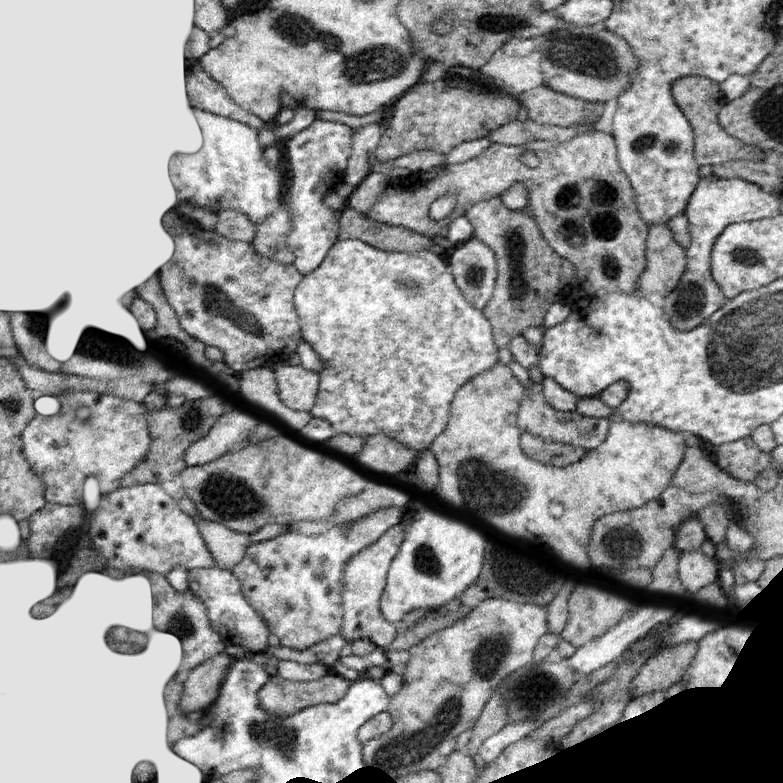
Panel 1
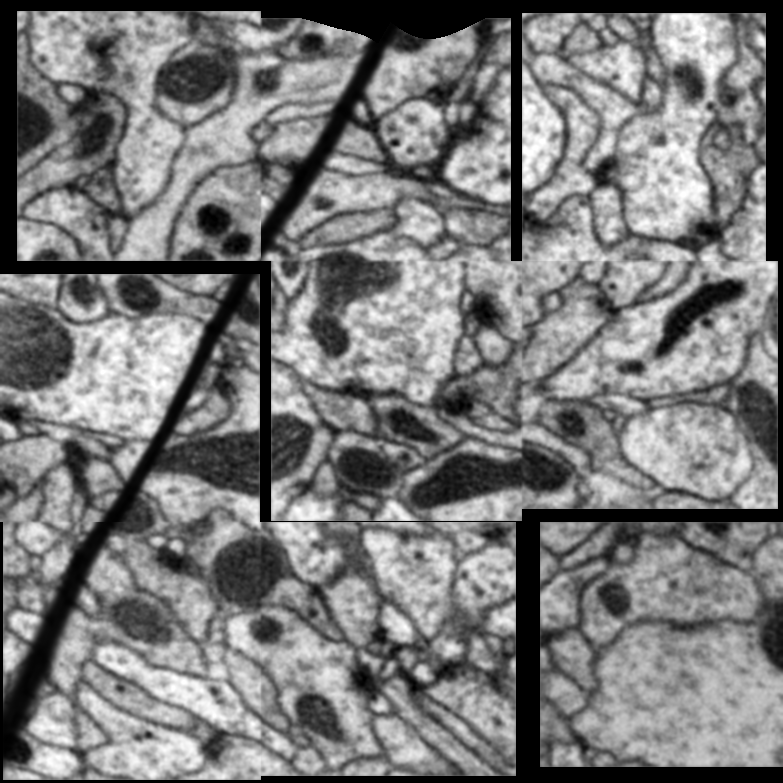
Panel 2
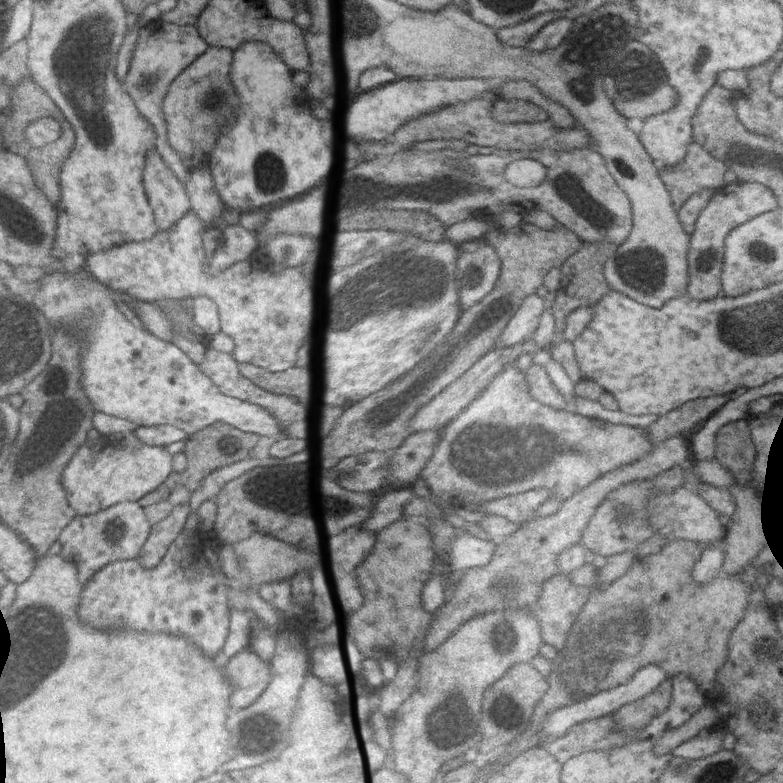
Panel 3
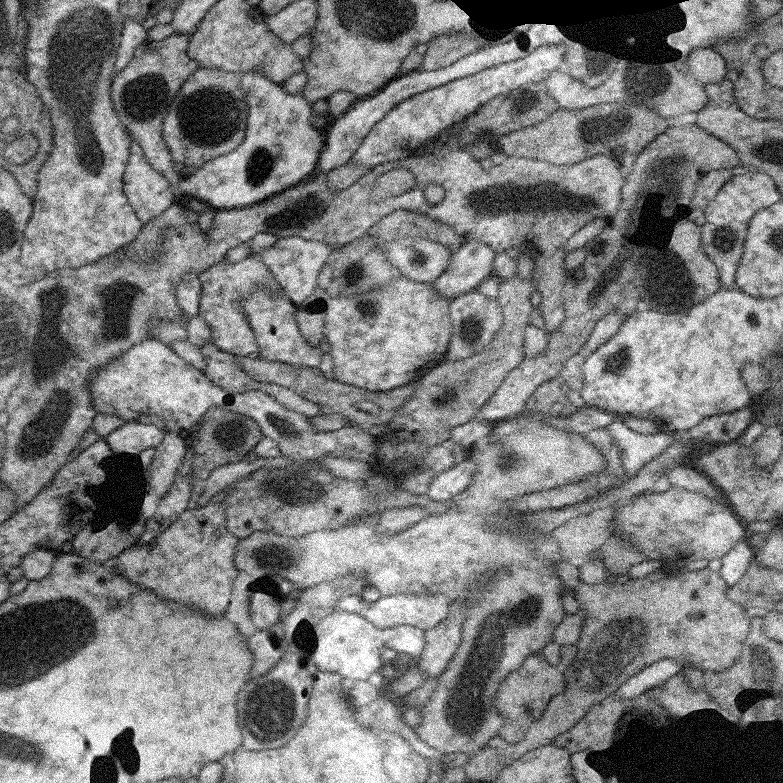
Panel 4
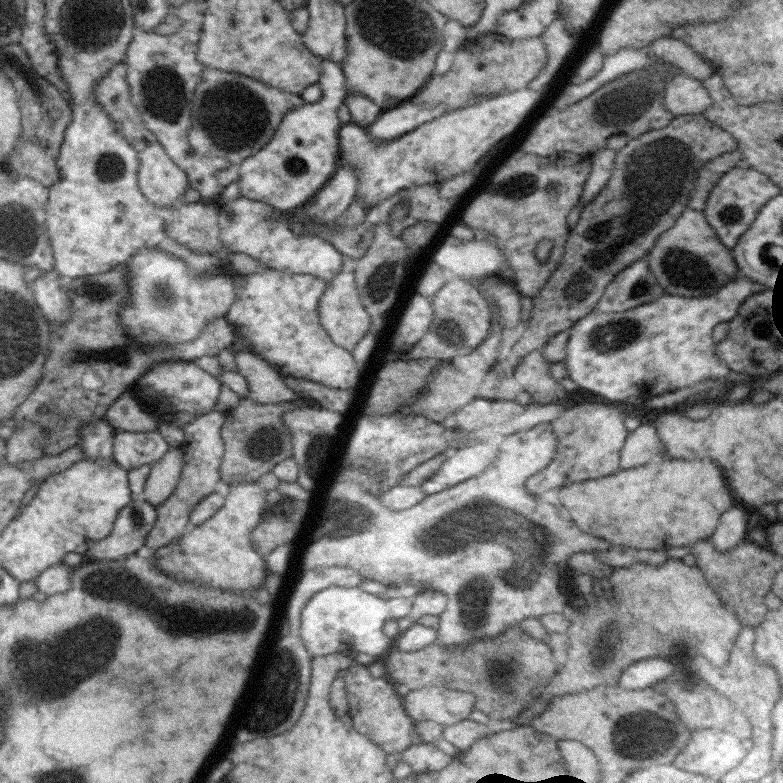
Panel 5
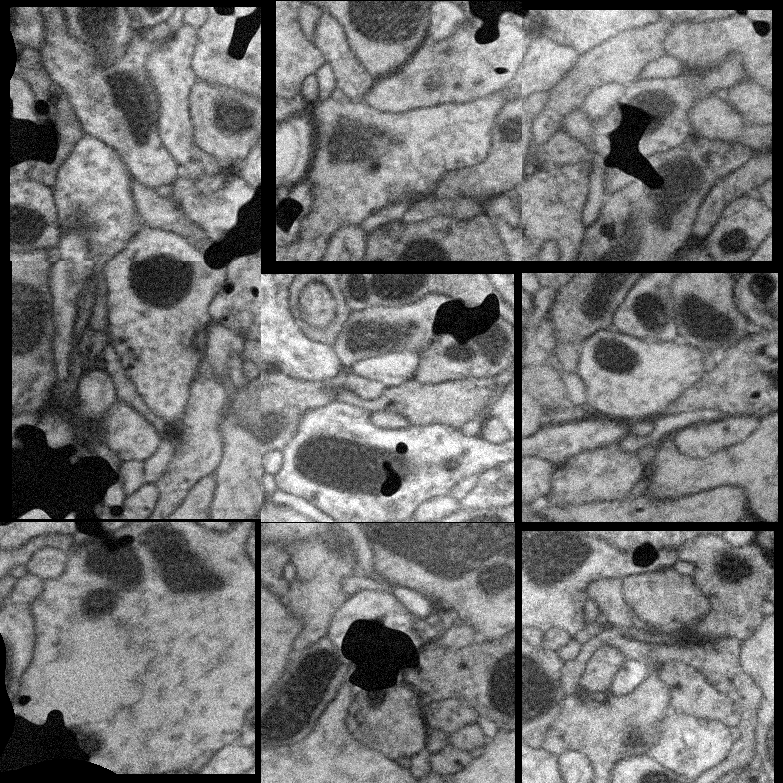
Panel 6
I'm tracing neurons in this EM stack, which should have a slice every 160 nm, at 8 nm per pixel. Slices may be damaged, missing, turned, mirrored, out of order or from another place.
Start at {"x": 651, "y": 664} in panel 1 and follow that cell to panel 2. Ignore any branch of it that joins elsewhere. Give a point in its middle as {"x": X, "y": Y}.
{"x": 120, "y": 693}

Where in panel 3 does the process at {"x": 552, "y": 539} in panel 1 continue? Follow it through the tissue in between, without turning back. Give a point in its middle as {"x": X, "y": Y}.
{"x": 498, "y": 445}

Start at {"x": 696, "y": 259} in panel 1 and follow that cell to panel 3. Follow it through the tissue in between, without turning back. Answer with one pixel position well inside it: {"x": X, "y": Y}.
{"x": 732, "y": 206}

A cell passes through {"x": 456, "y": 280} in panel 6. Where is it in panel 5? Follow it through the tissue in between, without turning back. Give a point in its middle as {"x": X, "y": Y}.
{"x": 392, "y": 276}

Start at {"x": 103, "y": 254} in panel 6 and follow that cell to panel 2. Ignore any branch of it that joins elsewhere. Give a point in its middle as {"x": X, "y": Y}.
{"x": 667, "y": 197}

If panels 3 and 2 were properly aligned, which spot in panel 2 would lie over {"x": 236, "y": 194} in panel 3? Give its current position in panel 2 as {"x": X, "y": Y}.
{"x": 531, "y": 188}

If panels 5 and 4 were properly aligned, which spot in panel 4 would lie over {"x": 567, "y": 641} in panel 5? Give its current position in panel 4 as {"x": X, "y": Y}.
{"x": 582, "y": 651}

